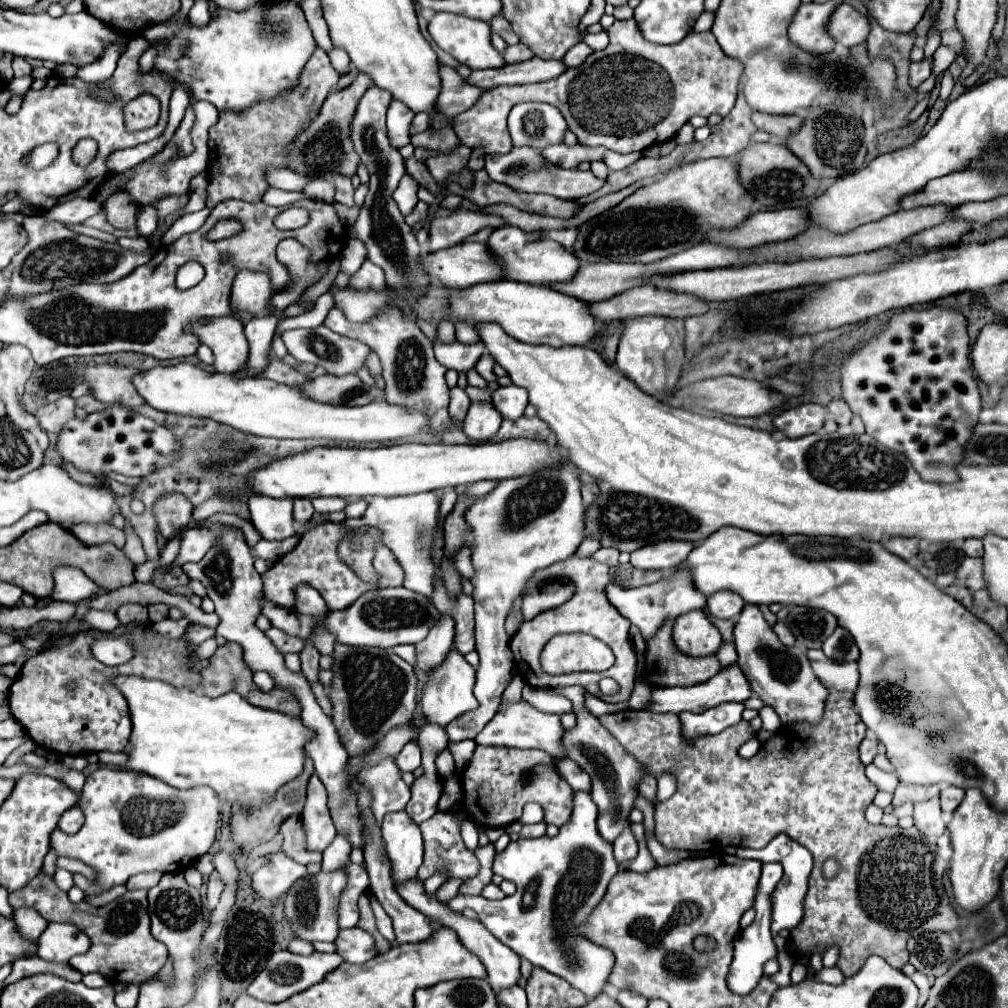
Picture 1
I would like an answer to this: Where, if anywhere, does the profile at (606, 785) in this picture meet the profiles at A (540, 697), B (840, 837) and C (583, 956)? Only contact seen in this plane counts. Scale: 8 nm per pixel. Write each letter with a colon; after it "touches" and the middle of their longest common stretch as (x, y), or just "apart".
A: touches (564, 697)
B: touches (622, 746)
C: touches (596, 819)

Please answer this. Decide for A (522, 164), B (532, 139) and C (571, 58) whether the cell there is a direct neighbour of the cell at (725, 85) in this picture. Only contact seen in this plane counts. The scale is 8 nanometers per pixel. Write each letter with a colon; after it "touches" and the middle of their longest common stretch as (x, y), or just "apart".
A: touches (499, 154)
B: touches (534, 101)
C: touches (581, 63)

